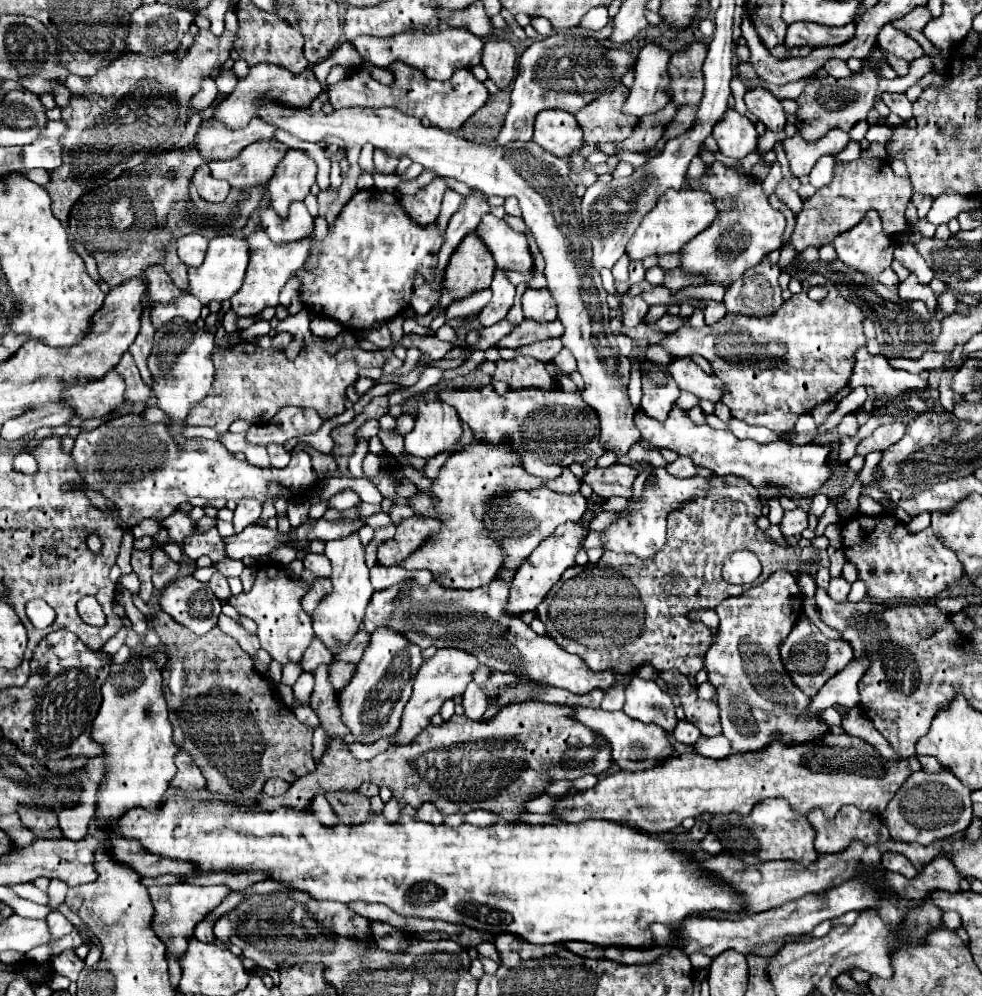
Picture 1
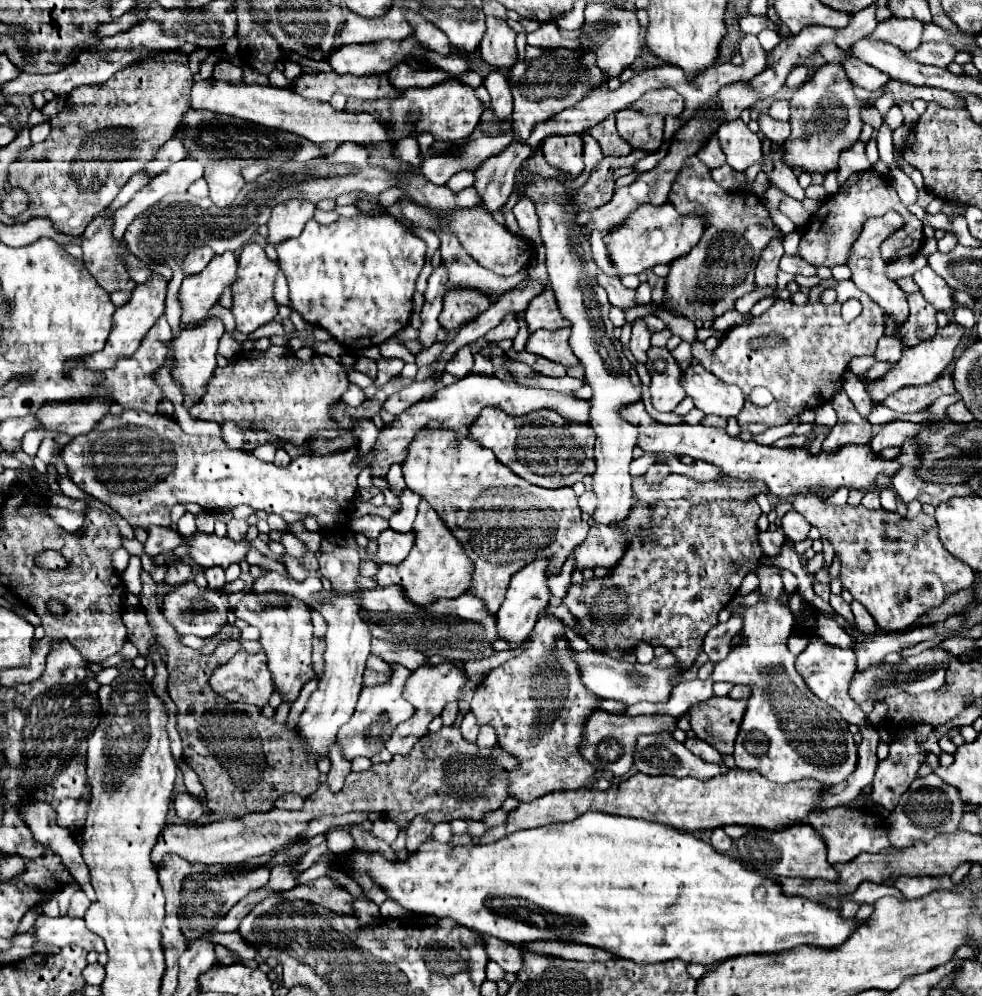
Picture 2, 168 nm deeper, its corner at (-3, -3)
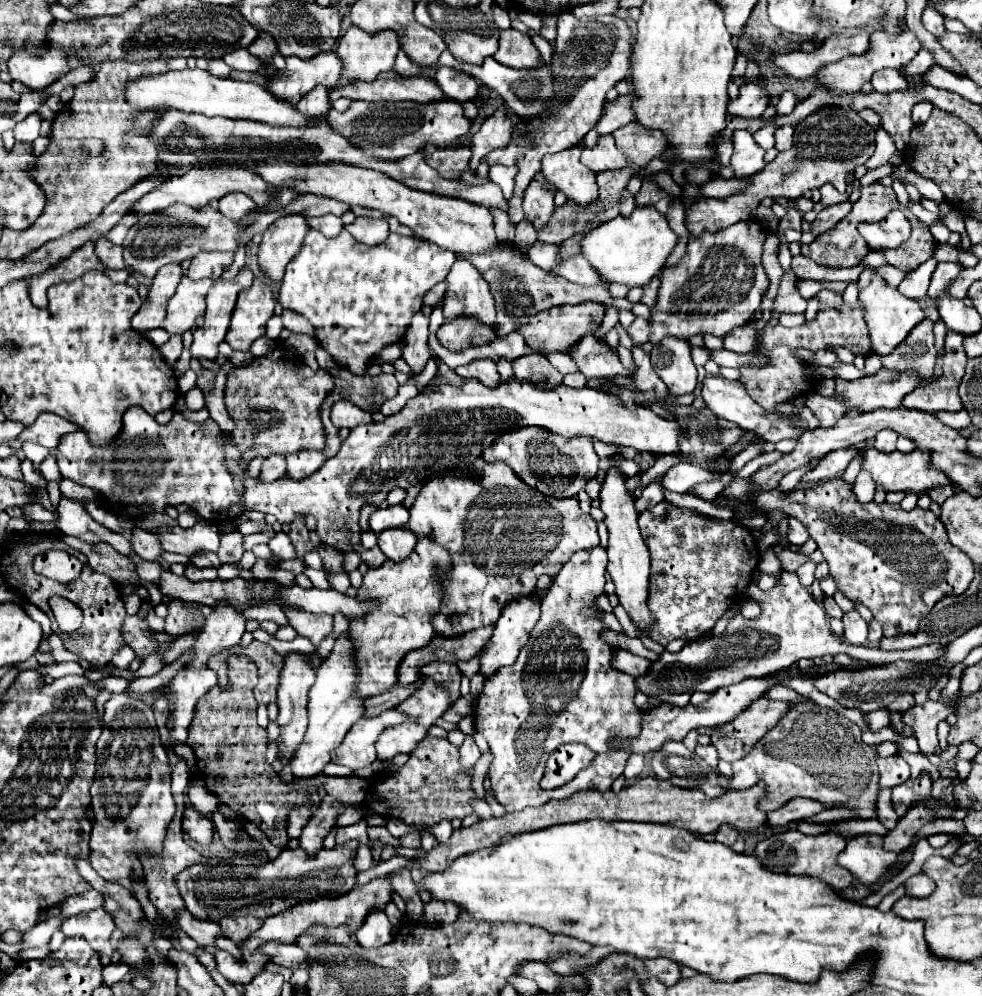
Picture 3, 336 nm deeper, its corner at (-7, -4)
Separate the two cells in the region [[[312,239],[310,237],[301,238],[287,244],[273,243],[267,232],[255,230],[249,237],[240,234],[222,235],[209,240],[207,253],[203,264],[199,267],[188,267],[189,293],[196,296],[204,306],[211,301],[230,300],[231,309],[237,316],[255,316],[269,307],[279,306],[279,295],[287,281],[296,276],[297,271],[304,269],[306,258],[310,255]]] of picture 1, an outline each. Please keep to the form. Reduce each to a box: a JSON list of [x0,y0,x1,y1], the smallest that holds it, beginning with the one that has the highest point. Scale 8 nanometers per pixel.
[[230,230,312,316],[188,234,249,306]]

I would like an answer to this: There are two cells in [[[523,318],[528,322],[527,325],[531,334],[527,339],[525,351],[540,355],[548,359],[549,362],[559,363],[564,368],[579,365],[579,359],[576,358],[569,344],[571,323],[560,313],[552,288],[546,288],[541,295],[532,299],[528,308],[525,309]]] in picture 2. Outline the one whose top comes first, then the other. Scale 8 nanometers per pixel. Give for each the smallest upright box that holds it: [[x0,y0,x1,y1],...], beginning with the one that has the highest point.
[[523,288,571,334],[525,328,579,368]]

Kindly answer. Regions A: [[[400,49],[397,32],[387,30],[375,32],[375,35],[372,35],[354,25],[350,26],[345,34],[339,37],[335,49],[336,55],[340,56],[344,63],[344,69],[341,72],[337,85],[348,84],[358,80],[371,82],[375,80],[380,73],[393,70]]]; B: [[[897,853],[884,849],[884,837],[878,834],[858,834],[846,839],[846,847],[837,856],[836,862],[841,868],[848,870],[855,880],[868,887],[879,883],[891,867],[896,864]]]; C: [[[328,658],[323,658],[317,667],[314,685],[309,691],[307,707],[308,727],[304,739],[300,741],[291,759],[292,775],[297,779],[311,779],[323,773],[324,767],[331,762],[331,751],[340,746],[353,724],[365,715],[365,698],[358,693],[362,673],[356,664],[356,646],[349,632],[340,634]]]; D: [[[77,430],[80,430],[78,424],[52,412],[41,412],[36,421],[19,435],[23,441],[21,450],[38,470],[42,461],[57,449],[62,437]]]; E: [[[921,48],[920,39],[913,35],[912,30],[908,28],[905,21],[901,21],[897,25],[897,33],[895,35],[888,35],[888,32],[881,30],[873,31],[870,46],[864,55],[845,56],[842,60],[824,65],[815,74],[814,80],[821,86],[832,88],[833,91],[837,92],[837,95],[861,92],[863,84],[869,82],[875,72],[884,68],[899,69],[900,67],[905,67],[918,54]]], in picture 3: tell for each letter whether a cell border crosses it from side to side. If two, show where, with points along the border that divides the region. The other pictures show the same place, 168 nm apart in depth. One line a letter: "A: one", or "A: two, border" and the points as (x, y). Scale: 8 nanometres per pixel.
A: one
B: one
C: one
D: two, border (23, 441), (34, 441), (53, 450)
E: one

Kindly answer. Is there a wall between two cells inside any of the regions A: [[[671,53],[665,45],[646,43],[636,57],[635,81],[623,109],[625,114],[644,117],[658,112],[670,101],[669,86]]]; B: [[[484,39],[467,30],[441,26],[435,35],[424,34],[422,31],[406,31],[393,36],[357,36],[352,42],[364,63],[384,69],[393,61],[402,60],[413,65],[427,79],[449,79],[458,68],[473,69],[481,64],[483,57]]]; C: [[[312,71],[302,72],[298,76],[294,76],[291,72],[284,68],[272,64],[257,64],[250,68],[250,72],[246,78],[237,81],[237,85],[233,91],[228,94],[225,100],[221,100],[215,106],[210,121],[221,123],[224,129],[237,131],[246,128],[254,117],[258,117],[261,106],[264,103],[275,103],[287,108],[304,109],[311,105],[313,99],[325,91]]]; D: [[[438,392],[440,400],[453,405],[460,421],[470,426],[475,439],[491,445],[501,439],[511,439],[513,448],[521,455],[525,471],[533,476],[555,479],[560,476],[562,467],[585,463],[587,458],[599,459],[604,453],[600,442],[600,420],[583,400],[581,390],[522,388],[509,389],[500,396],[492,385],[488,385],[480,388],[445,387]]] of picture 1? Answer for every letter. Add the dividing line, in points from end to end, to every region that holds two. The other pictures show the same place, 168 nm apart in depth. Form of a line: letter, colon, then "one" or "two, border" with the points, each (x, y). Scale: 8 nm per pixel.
A: one
B: one
C: one
D: one

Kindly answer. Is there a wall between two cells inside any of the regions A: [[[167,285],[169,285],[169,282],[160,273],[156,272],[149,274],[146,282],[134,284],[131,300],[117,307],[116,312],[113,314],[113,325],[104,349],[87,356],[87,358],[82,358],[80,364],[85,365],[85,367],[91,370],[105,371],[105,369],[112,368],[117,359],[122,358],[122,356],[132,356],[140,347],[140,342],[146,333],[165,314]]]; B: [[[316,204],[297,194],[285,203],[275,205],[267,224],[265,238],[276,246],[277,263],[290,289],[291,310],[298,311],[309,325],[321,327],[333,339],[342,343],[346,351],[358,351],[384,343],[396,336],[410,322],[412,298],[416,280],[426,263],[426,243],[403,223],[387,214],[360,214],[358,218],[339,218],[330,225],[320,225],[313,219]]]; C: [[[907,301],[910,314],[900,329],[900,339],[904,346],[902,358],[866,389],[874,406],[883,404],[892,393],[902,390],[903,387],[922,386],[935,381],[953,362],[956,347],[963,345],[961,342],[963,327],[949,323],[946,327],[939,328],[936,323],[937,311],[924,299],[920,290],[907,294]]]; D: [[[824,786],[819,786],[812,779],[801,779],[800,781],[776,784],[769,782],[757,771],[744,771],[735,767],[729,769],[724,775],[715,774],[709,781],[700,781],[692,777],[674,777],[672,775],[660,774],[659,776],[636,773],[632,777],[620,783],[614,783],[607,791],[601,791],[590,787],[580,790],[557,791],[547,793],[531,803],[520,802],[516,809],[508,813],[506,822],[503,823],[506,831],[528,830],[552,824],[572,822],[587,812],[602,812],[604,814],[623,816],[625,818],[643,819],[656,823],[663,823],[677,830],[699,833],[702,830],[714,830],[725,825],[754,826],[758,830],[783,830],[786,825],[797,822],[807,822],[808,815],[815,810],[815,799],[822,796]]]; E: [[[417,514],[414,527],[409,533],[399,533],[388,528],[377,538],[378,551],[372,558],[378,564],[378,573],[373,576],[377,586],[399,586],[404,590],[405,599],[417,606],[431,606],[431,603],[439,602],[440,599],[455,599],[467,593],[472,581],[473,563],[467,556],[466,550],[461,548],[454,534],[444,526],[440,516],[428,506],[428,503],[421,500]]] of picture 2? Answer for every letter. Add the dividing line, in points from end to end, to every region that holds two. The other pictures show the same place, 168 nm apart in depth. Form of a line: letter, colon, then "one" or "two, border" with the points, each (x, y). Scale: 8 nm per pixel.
A: one
B: two, border (312, 219), (297, 236), (288, 238), (276, 246)
C: two, border (939, 328), (926, 341), (904, 348)
D: one
E: two, border (411, 530), (414, 541), (403, 561), (395, 564), (378, 564)

